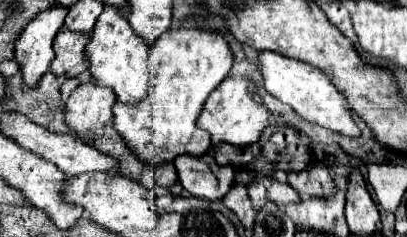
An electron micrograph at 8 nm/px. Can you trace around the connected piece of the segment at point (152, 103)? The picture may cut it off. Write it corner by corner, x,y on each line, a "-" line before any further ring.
183,21
163,33
163,39
151,47
151,57
159,61
157,73
149,85
147,97
139,107
123,107
115,103
115,131
139,161
155,167
171,163
179,155
203,157
209,151
211,139
207,131
197,129
197,117
207,97
229,75
233,55
223,37
199,29
193,21

